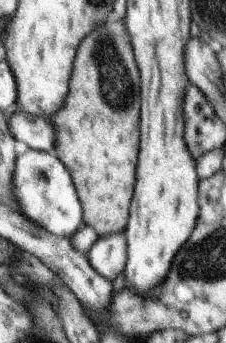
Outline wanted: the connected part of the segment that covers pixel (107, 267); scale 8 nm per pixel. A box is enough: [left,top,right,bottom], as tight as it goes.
[87,232,127,282]

